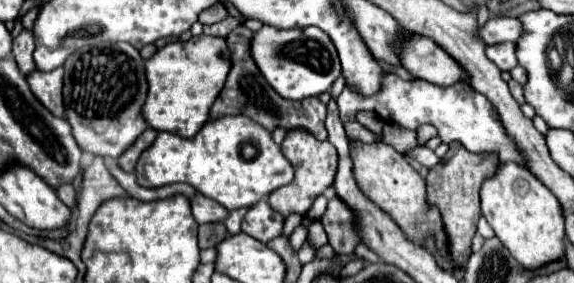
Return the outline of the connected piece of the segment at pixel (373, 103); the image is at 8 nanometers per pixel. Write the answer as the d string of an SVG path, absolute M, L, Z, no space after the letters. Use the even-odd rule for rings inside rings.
M385 75L383 77L383 91L371 99L363 99L363 95L355 95L349 87L343 89L343 93L337 99L339 105L339 119L341 123L355 121L355 115L359 111L375 111L383 121L401 125L407 129L417 129L419 125L435 125L439 131L439 137L443 143L459 141L465 149L471 153L483 155L483 153L497 153L499 167L513 161L521 167L527 167L527 161L519 153L519 147L511 141L511 137L505 133L503 123L495 111L495 107L477 93L467 83L457 83L455 87L435 87L427 81L403 81L397 75Z

